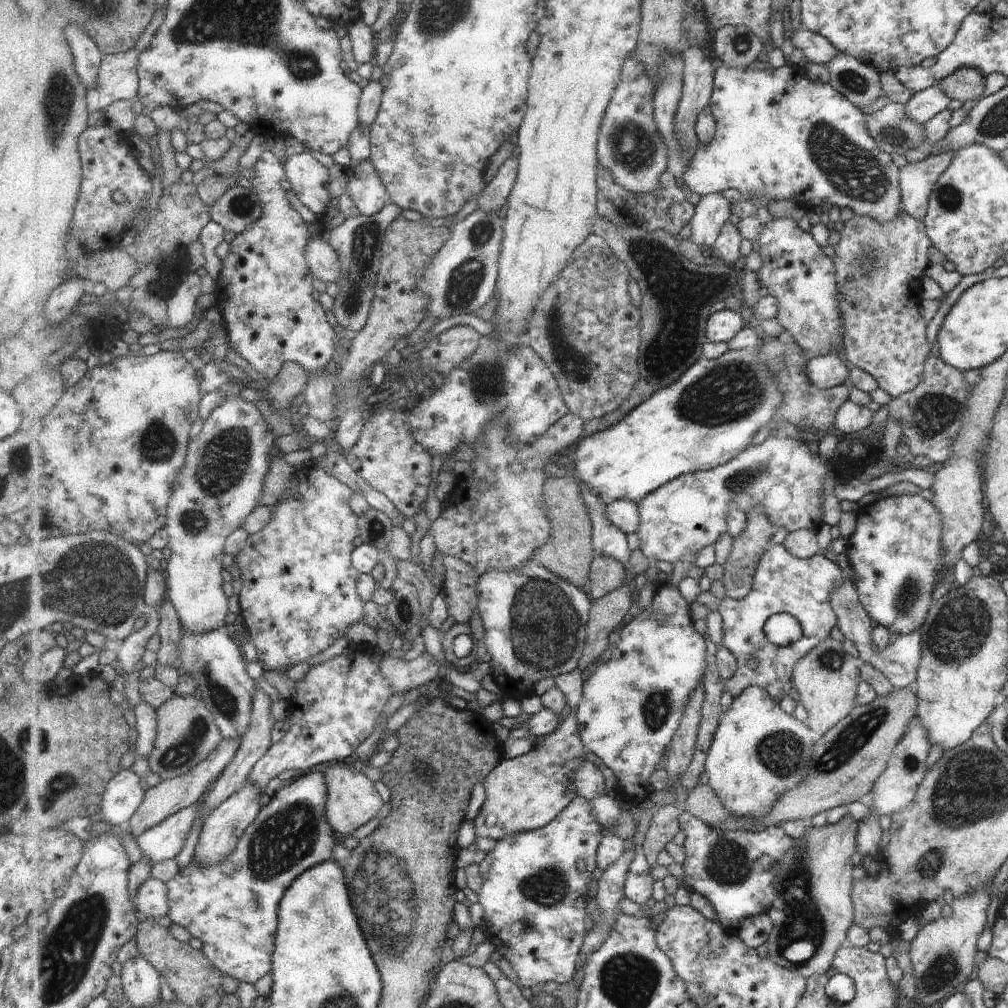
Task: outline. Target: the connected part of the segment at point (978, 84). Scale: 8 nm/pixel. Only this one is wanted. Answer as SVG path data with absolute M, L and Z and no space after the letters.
M961 67L941 79L937 85L950 100L977 100L984 91L984 76L979 69L973 67Z

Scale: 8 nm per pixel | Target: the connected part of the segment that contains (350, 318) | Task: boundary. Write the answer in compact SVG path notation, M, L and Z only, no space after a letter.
M395 204L387 205L380 213L373 216L357 215L340 219L329 227L327 241L340 254L343 265L342 277L337 286L340 295L335 298L333 314L337 322L345 329L361 332L368 324L370 308L375 293L376 276L379 273L383 258L382 243L392 222L401 217L403 208Z

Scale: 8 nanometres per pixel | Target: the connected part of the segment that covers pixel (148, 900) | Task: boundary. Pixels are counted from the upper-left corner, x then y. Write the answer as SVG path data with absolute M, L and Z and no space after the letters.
M148 878L136 892L134 902L145 918L168 916L170 896L168 886L159 880Z

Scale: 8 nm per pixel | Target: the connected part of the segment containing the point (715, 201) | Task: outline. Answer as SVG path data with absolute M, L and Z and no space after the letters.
M716 192L701 197L691 222L691 238L697 246L714 248L724 226L731 218L732 204Z

